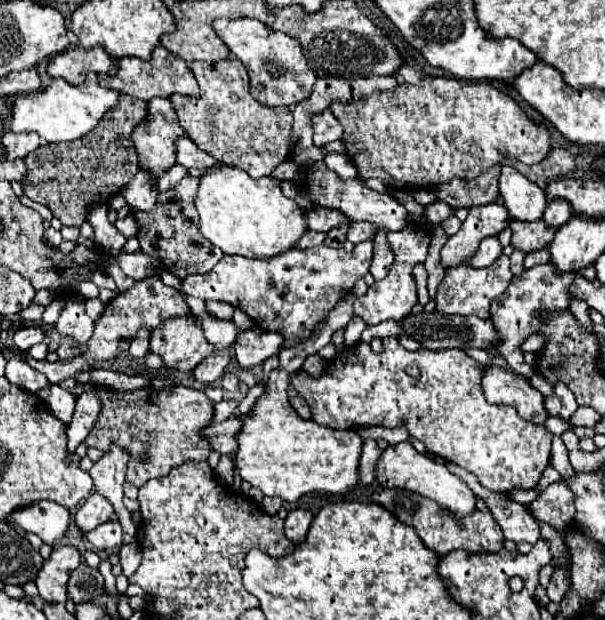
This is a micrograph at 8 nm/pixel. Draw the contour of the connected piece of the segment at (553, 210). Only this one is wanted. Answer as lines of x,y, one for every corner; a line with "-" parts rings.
556,198
556,200
550,200
548,206
546,206
546,212
544,212
544,222
548,226
554,226
558,228
560,224
564,224
572,214
572,206
568,204
568,200
562,200
562,198

